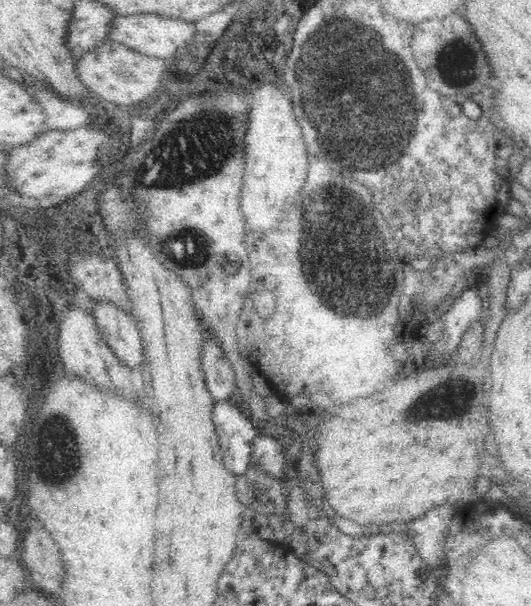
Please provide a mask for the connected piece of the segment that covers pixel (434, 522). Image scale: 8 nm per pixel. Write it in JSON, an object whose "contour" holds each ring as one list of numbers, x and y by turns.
{"contour":[[440,506,428,510,423,517,407,522,403,527,413,537,417,552,428,568,439,569,444,560,444,544,448,535,451,520,455,514,456,506]]}

